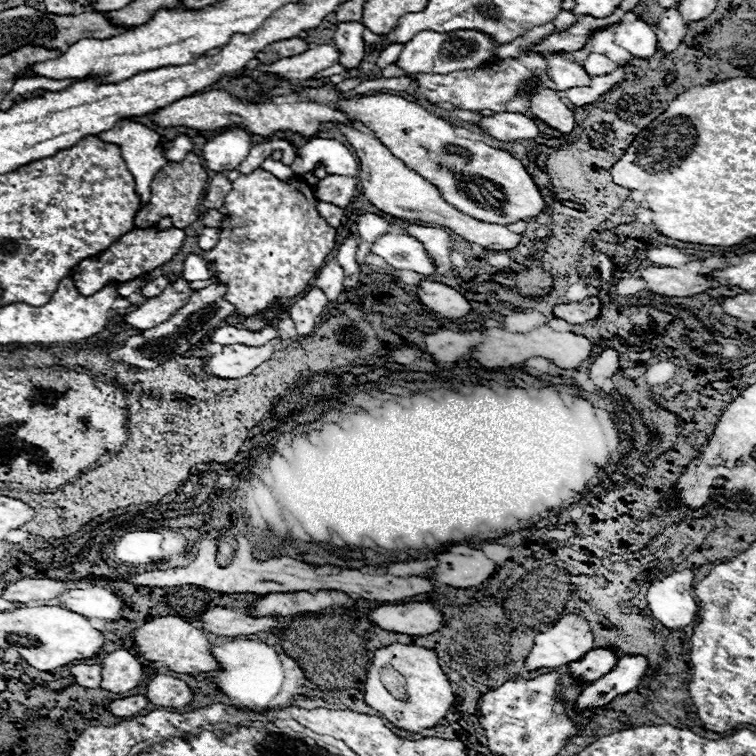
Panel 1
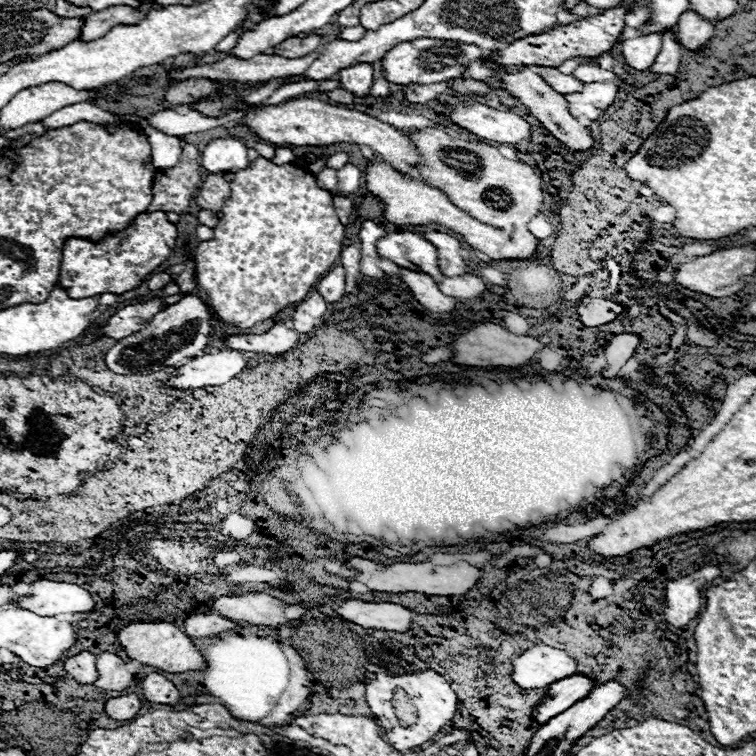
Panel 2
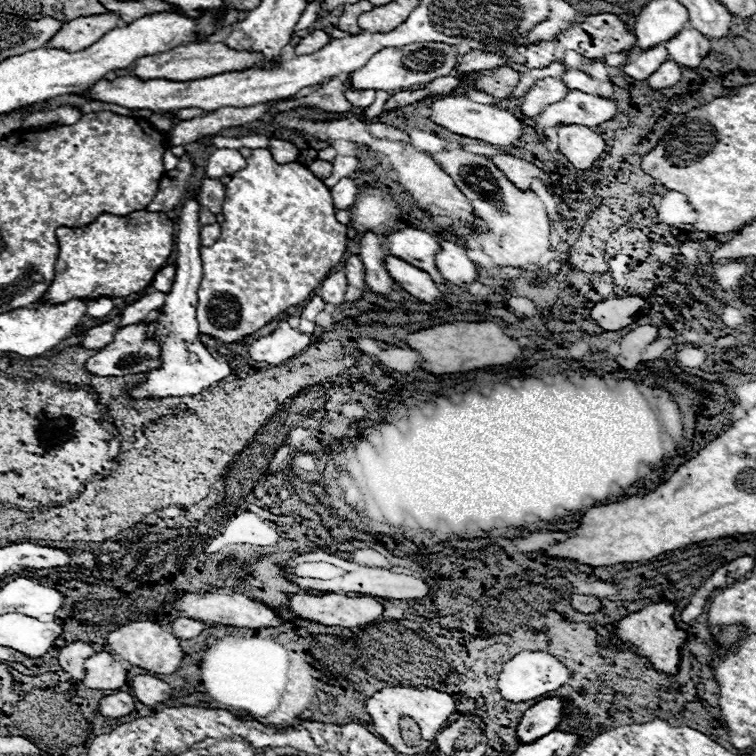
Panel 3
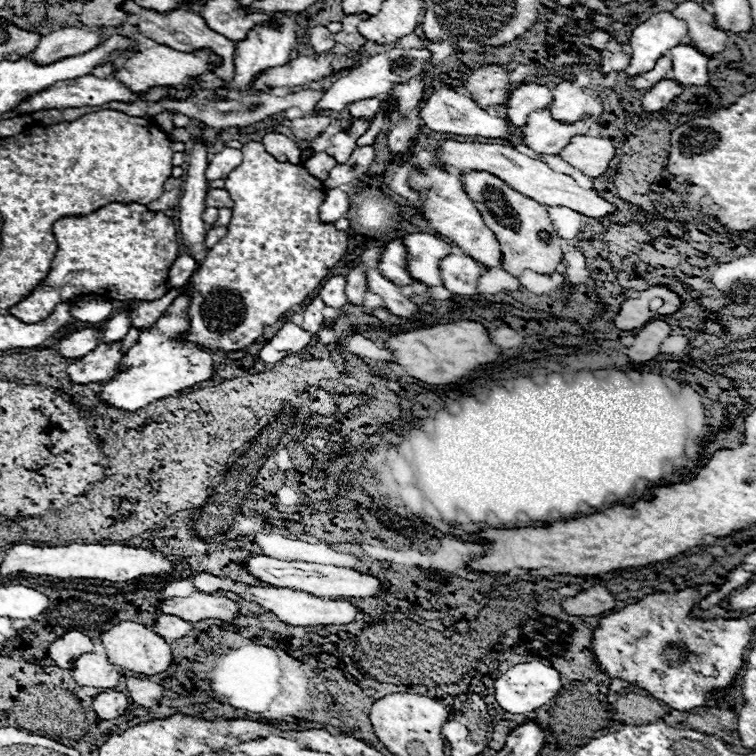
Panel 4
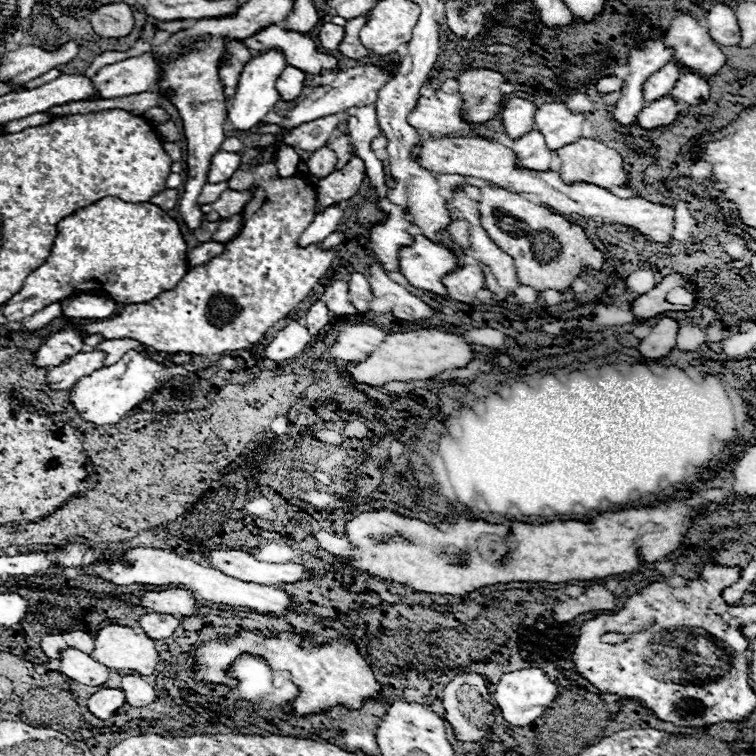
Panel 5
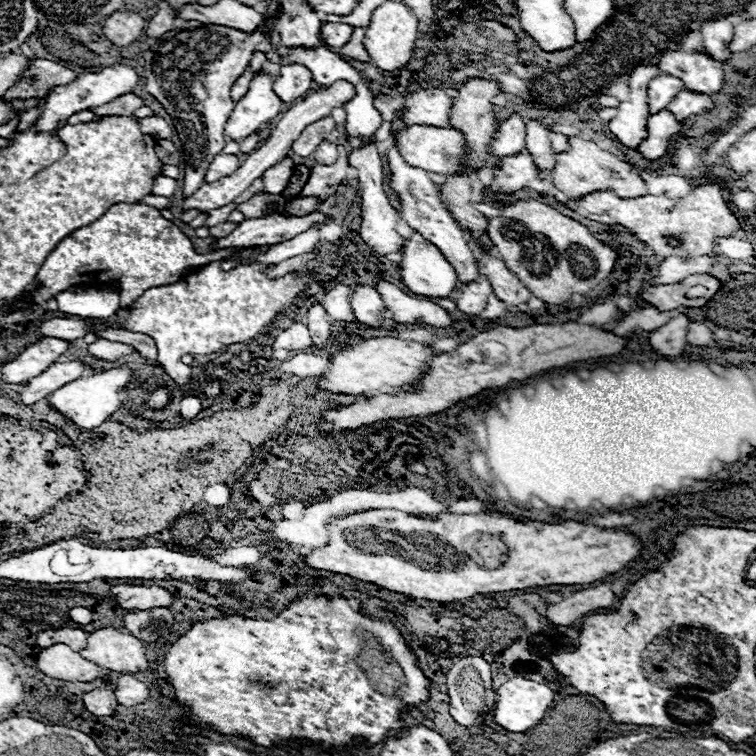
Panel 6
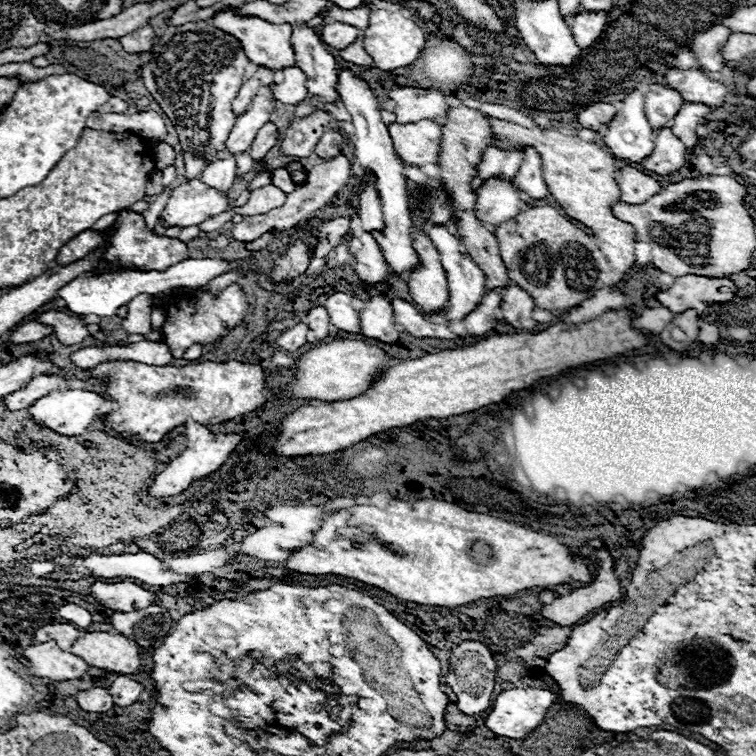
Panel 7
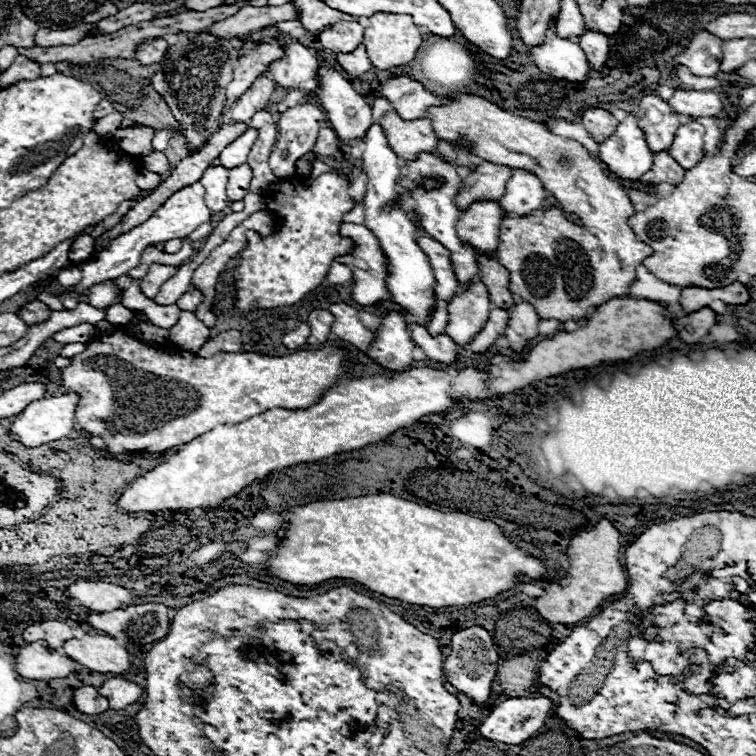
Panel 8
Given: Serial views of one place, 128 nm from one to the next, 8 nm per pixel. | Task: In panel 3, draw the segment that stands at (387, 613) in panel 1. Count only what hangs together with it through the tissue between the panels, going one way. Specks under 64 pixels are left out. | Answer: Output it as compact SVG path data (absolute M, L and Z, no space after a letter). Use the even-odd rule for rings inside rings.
M324 594L324 596L294 596L290 600L290 612L298 620L312 620L324 626L354 628L372 624L384 614L384 606L372 596L346 596L346 594Z

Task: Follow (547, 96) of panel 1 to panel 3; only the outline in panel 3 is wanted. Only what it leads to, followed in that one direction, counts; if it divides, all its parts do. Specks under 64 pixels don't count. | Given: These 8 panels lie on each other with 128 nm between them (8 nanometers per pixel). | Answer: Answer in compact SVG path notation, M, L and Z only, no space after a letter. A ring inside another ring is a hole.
M502 66L502 68L496 68L496 72L490 76L476 78L476 88L496 98L504 98L518 86L518 82L520 82L520 72L516 72L510 66ZM564 124L556 128L560 152L578 168L588 170L606 152L606 142L588 126Z

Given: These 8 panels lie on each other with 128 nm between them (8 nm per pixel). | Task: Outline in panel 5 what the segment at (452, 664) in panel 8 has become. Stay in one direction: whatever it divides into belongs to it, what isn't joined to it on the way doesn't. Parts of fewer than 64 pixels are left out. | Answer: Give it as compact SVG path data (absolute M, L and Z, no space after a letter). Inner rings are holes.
M458 674L450 684L444 688L444 710L446 720L450 722L456 738L460 742L480 742L490 738L490 724L494 724L494 706L490 704L490 696L484 684L484 678L478 674Z

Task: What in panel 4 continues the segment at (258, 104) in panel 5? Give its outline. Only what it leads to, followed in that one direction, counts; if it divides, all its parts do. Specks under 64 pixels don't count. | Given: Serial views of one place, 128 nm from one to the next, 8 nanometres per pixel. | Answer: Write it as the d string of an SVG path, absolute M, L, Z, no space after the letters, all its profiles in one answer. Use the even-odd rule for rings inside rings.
M274 12L274 14L270 14L270 18L272 18L272 24L258 24L246 34L244 40L234 42L236 44L236 56L234 56L236 76L234 76L234 82L242 92L254 94L250 90L250 82L254 80L254 76L264 72L266 68L286 64L290 58L290 50L296 44L296 26L298 26L296 16L288 14L288 12ZM286 20L290 20L290 22L286 22Z

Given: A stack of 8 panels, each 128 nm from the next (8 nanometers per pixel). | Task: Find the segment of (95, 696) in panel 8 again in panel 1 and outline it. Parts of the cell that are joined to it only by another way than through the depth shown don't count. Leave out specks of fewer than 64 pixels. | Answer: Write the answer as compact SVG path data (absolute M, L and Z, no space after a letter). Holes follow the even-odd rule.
M138 694L138 696L128 696L128 698L122 698L122 700L114 700L110 704L110 712L118 718L128 718L140 710L144 710L148 706L148 698Z

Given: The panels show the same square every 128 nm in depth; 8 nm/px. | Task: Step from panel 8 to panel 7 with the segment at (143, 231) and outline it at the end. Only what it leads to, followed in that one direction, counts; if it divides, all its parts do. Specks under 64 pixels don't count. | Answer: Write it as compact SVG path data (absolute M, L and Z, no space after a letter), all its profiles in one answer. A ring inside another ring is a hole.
M202 180L184 182L170 190L168 204L164 208L166 226L192 226L200 224L228 208L228 194L220 194Z

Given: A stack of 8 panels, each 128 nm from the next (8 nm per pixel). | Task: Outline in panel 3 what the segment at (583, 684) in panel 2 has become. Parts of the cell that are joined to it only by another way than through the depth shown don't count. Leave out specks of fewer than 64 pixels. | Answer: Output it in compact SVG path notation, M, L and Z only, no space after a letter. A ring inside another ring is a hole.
M544 698L524 712L522 722L518 724L518 738L522 744L534 742L540 736L546 736L562 720L568 700L562 698Z

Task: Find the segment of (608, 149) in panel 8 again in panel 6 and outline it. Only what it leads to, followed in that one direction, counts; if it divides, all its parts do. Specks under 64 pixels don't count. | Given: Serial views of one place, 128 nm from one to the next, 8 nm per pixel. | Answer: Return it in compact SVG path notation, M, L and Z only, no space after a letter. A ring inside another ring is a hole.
M636 66L630 72L630 94L626 102L620 102L618 114L608 122L610 132L628 148L636 148L646 138L646 118L648 118L648 82L662 70L658 66Z

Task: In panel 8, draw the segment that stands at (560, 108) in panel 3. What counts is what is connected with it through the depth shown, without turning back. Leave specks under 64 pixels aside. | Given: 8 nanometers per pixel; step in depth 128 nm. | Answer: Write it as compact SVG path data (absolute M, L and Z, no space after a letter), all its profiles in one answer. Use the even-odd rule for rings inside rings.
M476 200L460 218L456 232L458 236L472 244L476 252L494 254L498 248L498 232L500 222L506 216L500 202L492 200Z

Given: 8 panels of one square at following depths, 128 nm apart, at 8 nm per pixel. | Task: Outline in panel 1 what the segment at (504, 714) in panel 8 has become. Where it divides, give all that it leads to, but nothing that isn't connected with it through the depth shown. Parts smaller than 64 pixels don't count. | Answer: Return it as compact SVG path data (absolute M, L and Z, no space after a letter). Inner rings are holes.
M564 614L554 626L536 634L534 646L528 654L526 668L556 668L574 662L594 648L590 622L578 614Z

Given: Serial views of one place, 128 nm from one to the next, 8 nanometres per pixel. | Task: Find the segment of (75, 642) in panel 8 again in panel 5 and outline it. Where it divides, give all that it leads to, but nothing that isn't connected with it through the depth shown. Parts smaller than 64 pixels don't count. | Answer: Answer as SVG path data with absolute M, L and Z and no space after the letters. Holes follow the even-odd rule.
M110 624L94 638L94 660L114 670L134 670L138 674L154 674L158 666L158 652L152 638L144 632L136 634L130 626Z

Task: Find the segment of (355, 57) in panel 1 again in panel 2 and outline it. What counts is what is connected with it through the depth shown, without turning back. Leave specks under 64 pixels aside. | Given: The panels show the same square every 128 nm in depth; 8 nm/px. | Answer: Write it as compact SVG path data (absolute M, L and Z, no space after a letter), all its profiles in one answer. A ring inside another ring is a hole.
M354 64L354 68L342 68L340 82L342 88L352 92L354 96L364 96L372 86L372 66L370 64Z

